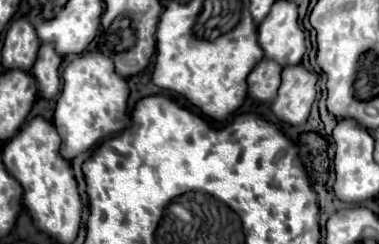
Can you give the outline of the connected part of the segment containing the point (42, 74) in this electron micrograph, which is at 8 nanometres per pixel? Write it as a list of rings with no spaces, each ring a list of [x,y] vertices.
[[[42,43],[40,49],[38,49],[36,63],[32,67],[32,75],[38,81],[40,95],[46,97],[46,99],[52,99],[54,95],[58,95],[58,87],[60,87],[58,69],[60,69],[60,63],[62,63],[62,57],[56,53],[54,45]]]

